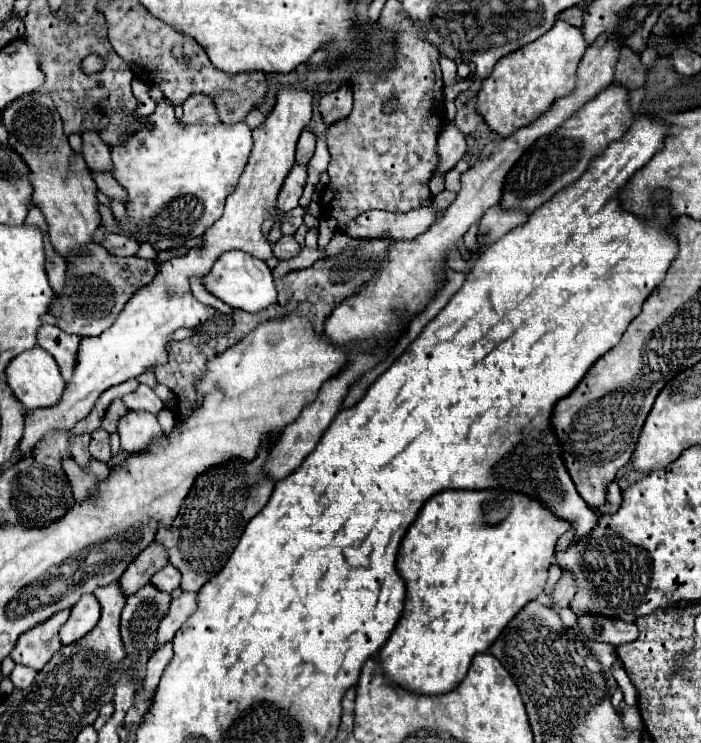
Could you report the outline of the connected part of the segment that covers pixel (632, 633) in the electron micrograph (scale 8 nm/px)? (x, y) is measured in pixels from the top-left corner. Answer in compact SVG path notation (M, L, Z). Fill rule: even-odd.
M577 614L577 624L581 628L581 634L589 640L607 642L613 646L631 642L637 638L637 626L633 622L617 620L617 618L605 618L605 616L591 616L591 614Z

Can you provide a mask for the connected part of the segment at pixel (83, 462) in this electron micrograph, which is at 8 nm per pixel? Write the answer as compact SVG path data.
M83 434L71 440L71 456L81 468L89 466L89 462L93 460L93 456L89 454L89 434Z

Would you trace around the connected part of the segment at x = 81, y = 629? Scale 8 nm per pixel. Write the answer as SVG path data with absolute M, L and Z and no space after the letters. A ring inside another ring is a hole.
M83 594L81 600L73 606L69 620L61 628L61 642L73 644L85 634L89 634L101 618L101 604L93 594Z

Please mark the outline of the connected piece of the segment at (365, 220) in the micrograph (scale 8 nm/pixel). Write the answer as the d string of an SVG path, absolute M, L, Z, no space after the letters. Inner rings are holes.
M443 190L441 194L433 196L433 202L429 206L409 210L405 214L395 212L383 212L383 210L371 210L363 216L359 216L351 226L347 226L345 234L355 238L385 238L385 240L399 240L399 238L415 238L427 230L437 214L449 206L449 202L455 200L455 192Z

